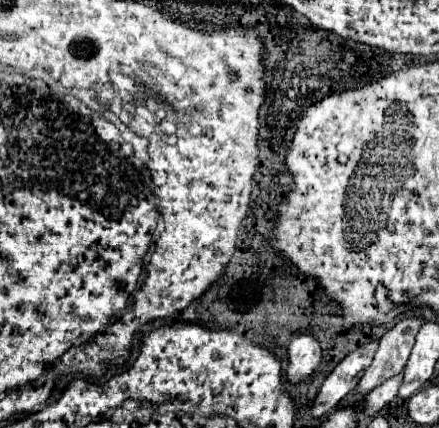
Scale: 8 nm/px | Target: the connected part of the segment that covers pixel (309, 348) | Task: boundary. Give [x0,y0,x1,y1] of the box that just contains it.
[286,336,322,382]

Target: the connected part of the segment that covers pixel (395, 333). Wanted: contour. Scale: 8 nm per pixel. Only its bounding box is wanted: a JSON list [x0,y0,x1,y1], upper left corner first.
[358,316,422,394]

